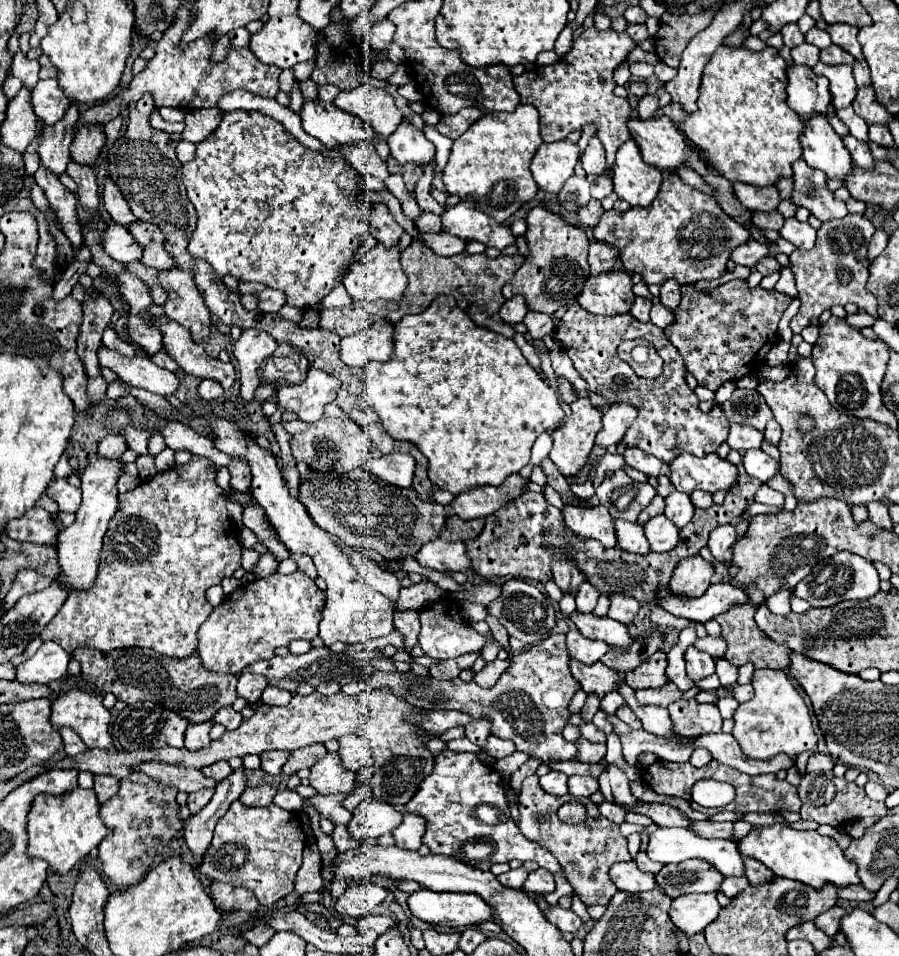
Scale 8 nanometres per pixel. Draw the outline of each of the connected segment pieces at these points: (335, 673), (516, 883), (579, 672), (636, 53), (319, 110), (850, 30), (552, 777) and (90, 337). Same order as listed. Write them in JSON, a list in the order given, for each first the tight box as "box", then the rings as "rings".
[{"box":[245,646,373,692],"rings":[[[319,646],[319,648],[311,648],[307,654],[301,656],[287,656],[287,658],[279,658],[273,656],[269,660],[257,660],[255,664],[247,666],[245,672],[255,672],[255,674],[263,674],[271,686],[279,686],[283,690],[293,692],[299,684],[307,682],[311,686],[317,686],[321,682],[337,682],[337,684],[347,684],[347,682],[363,682],[373,674],[373,668],[369,666],[369,662],[363,660],[351,660],[347,654],[337,654],[327,646]]]},{"box":[497,868,527,888],"rings":[[[517,868],[517,870],[509,870],[509,872],[505,872],[505,874],[501,874],[501,876],[497,876],[499,878],[499,882],[503,884],[503,886],[509,886],[509,888],[521,888],[523,884],[525,884],[525,880],[527,880],[527,870],[525,868]]]},{"box":[569,660,623,698],"rings":[[[571,660],[569,668],[571,668],[571,674],[575,676],[575,680],[581,684],[581,688],[587,694],[595,692],[599,698],[603,698],[603,694],[615,690],[615,684],[623,680],[619,676],[619,672],[605,668],[605,664],[601,664],[601,662],[587,666],[587,664],[579,664],[577,660]]]},{"box":[627,46,655,64],"rings":[[[635,46],[633,52],[629,52],[627,62],[629,62],[629,64],[633,64],[633,62],[649,62],[649,64],[655,64],[655,56],[653,56],[653,54],[647,54],[643,48]]]},{"box":[299,98,371,148],"rings":[[[319,98],[305,100],[299,116],[303,130],[329,148],[371,138],[371,130],[367,128],[367,124],[363,124],[363,120],[349,112],[341,112],[339,108],[335,108],[335,104],[327,104]]]},{"box":[827,24,863,60],"rings":[[[829,24],[827,26],[827,34],[831,36],[833,44],[837,44],[837,46],[845,48],[847,52],[851,52],[853,58],[863,60],[861,44],[857,42],[857,32],[859,32],[859,28],[847,26],[847,24]]]},{"box":[541,772,567,796],"rings":[[[549,772],[545,776],[541,776],[541,788],[549,794],[555,796],[563,796],[567,794],[567,776],[563,772]]]},{"box":[77,296,113,404],"rings":[[[103,296],[87,298],[87,302],[83,304],[83,324],[81,324],[81,334],[77,338],[77,352],[89,376],[87,394],[91,396],[93,404],[97,404],[107,390],[107,382],[101,376],[97,362],[97,348],[101,346],[101,336],[109,326],[111,316],[113,308],[107,300],[103,300]]]}]

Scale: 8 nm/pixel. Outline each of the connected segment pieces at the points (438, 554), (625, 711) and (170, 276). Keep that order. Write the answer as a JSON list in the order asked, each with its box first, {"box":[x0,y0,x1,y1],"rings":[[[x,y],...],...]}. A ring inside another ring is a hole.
[{"box":[417,538,471,572],"rings":[[[441,538],[425,544],[419,550],[417,560],[421,566],[439,572],[467,572],[471,568],[465,542],[447,542]]]},{"box":[615,704,641,728],"rings":[[[623,704],[621,708],[617,708],[615,716],[617,716],[619,720],[623,720],[623,722],[625,722],[625,724],[631,728],[641,728],[641,722],[639,722],[639,718],[633,714],[633,710],[631,710],[627,704]]]},{"box":[159,268,211,342],"rings":[[[171,268],[159,274],[159,282],[169,292],[165,314],[191,330],[195,342],[207,338],[211,332],[211,312],[205,306],[191,272],[183,268]]]}]

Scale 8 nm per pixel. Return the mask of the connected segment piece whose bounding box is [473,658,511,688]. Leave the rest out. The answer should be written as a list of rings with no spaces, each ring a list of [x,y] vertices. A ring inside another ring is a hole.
[[[507,658],[507,660],[493,660],[493,662],[489,662],[481,672],[477,672],[475,674],[475,682],[479,684],[479,686],[483,686],[483,688],[489,688],[489,686],[495,686],[495,682],[499,680],[499,676],[501,676],[501,672],[505,672],[507,668],[509,668],[509,664],[511,664],[511,660]]]

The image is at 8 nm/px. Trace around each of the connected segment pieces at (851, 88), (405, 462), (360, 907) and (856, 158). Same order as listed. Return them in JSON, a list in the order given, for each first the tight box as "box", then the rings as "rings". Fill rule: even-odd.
[{"box":[813,62,857,110],"rings":[[[823,62],[815,64],[813,68],[815,74],[825,76],[829,80],[829,92],[831,92],[831,104],[839,110],[839,108],[847,108],[851,106],[855,94],[857,94],[857,84],[851,72],[851,66],[827,66]]]},{"box":[367,452,415,488],"rings":[[[395,452],[395,454],[383,454],[381,458],[375,458],[375,460],[367,460],[367,468],[375,476],[379,476],[381,480],[393,486],[409,488],[413,482],[415,460],[411,454]]]},{"box":[335,882,387,918],"rings":[[[361,882],[361,884],[351,884],[345,894],[335,902],[335,910],[341,916],[353,916],[353,918],[363,918],[387,898],[387,890],[379,884],[373,882]]]},{"box":[843,134,873,170],"rings":[[[847,134],[847,136],[843,138],[843,142],[845,142],[847,150],[851,152],[851,158],[853,158],[853,162],[855,162],[857,166],[861,166],[861,168],[865,168],[865,170],[871,170],[871,168],[873,168],[873,156],[871,156],[871,150],[869,150],[867,142],[861,142],[861,140],[853,138],[851,134]]]}]

